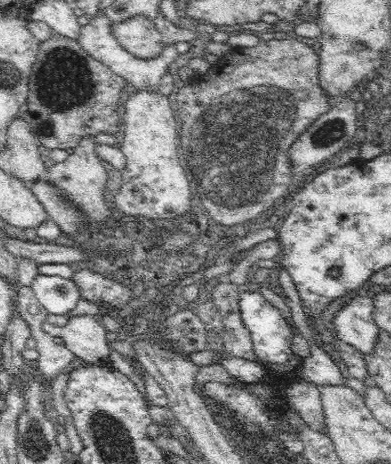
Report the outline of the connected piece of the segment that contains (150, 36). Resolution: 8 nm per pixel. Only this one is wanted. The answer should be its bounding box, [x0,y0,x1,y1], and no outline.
[110,16,163,59]

